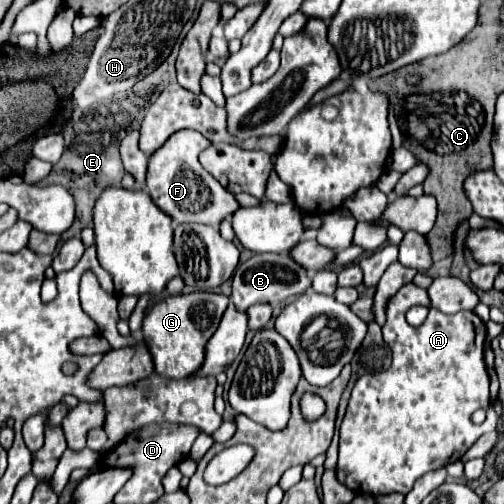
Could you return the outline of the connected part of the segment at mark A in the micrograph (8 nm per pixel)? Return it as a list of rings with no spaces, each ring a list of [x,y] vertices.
[[[413,283],[401,287],[401,291],[389,301],[383,335],[392,350],[391,367],[387,371],[365,374],[357,379],[341,423],[337,477],[361,495],[385,495],[393,491],[403,495],[409,493],[421,475],[461,459],[483,433],[493,431],[497,425],[497,415],[491,409],[483,425],[475,425],[471,421],[471,415],[477,409],[487,407],[489,401],[489,375],[483,361],[483,341],[487,335],[485,323],[473,311],[445,315],[431,307],[425,323],[421,327],[411,327],[405,321],[405,313],[413,305],[431,305],[427,291]]]

